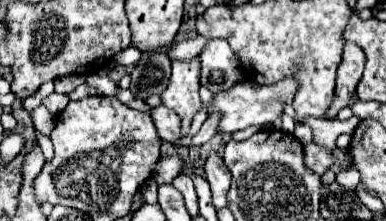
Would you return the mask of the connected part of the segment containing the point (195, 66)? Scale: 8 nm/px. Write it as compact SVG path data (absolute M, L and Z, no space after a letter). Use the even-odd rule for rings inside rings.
M198 57L188 63L174 61L170 83L160 97L168 109L174 109L180 115L184 133L188 133L192 117L200 109L198 89L200 89L200 61L198 61Z

